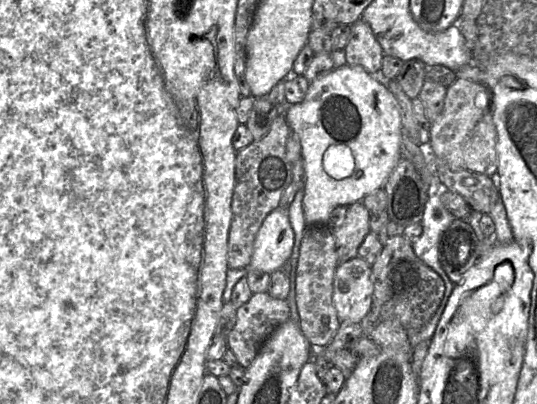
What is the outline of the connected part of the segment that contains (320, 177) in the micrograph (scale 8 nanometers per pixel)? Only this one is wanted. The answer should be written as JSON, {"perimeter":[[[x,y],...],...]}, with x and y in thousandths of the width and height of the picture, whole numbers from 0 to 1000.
{"perimeter":[[[642,161],[633,168],[620,171],[609,186],[577,203],[574,228],[561,255],[534,262],[529,277],[529,292],[536,304],[542,324],[549,327],[559,344],[561,356],[561,391],[566,406],[570,428],[568,448],[568,483],[564,490],[564,522],[572,557],[598,559],[607,557],[615,542],[618,522],[629,510],[650,510],[661,500],[674,500],[676,490],[700,468],[713,465],[721,441],[737,411],[743,394],[749,389],[747,379],[747,280],[734,245],[730,230],[724,225],[708,181],[691,186],[674,166],[657,166]]]}

